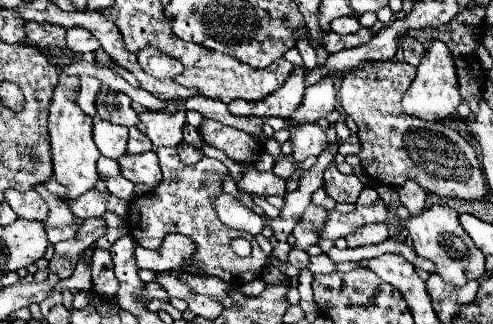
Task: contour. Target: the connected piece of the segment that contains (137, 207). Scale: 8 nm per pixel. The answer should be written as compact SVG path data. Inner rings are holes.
M159 148L157 154L163 168L163 182L153 192L143 194L129 204L127 228L129 234L137 240L137 244L143 248L159 250L165 236L179 232L191 238L195 244L195 254L193 254L193 266L197 268L195 272L217 276L227 284L237 284L237 286L245 286L255 278L261 278L263 268L267 264L267 256L257 246L255 238L251 234L225 226L213 212L213 197L223 192L222 181L227 168L219 160L207 156L203 156L199 164L187 166L179 160L175 148ZM235 238L245 238L251 242L253 246L251 256L241 258L231 250L231 242Z

